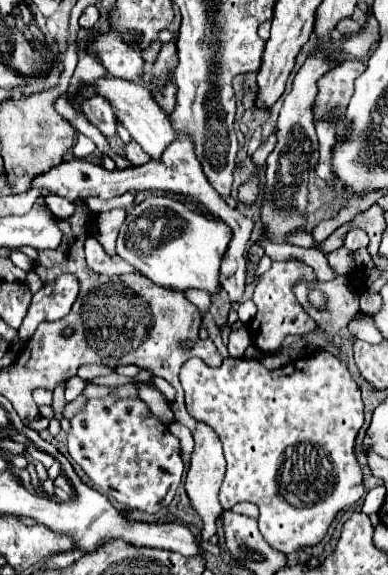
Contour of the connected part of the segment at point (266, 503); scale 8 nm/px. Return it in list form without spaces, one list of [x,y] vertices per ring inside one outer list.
[[[319,350],[313,352],[311,356],[305,358],[297,358],[291,364],[285,364],[283,368],[277,370],[267,370],[261,362],[255,360],[245,360],[245,358],[225,358],[221,366],[217,368],[209,368],[201,358],[191,358],[183,364],[181,368],[181,384],[185,390],[185,402],[187,402],[187,410],[191,412],[193,418],[207,422],[217,436],[223,442],[223,452],[225,452],[225,460],[227,460],[227,472],[225,472],[225,480],[219,492],[219,502],[223,508],[233,508],[237,502],[255,502],[259,506],[259,530],[263,534],[263,538],[279,552],[289,554],[299,550],[299,546],[315,546],[323,540],[323,536],[327,534],[327,528],[331,526],[333,518],[337,516],[339,510],[355,504],[361,496],[363,496],[363,474],[361,474],[361,466],[357,464],[357,458],[353,456],[353,448],[355,448],[355,436],[359,432],[359,428],[363,426],[363,400],[361,400],[361,390],[357,386],[357,382],[353,380],[351,372],[347,370],[347,366],[329,350]]]

